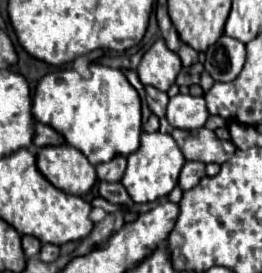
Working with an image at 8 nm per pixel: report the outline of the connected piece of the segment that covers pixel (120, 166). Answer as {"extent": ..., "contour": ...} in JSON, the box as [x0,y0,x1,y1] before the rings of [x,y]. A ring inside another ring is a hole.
{"extent":[97,156,127,182],"contour":[[[115,156],[111,162],[105,162],[105,164],[97,166],[97,176],[99,176],[99,180],[119,182],[125,174],[125,168],[127,168],[127,158],[125,156]]]}

